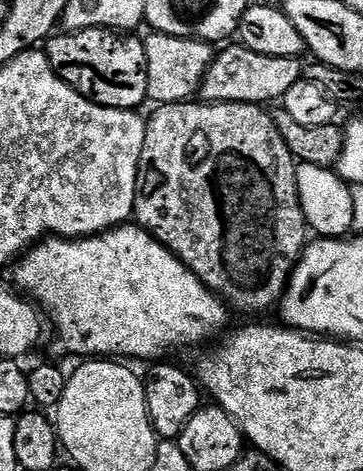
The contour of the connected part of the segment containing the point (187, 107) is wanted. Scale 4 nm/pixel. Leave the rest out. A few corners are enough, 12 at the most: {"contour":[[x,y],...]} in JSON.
{"contour":[[257,104],[146,120],[133,219],[227,305],[281,301],[308,243]]}

